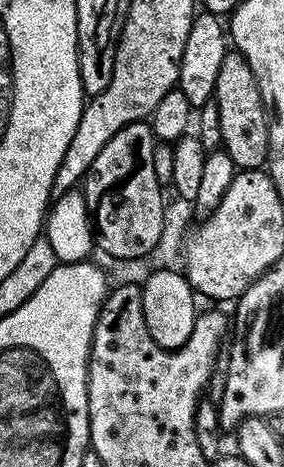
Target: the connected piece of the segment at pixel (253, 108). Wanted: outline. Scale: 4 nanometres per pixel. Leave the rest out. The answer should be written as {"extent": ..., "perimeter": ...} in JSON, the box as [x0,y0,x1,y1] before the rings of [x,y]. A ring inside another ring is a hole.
{"extent":[213,52,267,170],"perimeter":[[[228,52],[221,60],[221,72],[217,72],[217,84],[213,101],[220,112],[222,149],[233,160],[239,170],[258,170],[267,165],[267,107],[259,91],[257,80],[249,64],[238,52]]]}

